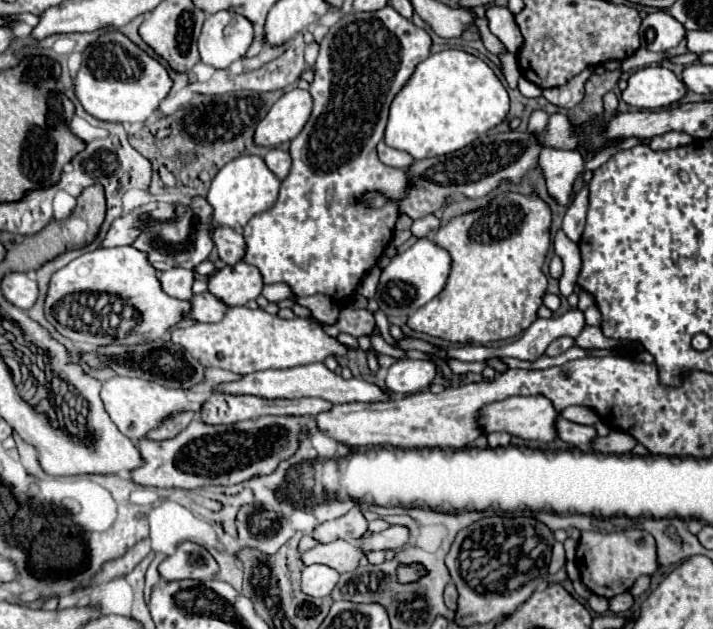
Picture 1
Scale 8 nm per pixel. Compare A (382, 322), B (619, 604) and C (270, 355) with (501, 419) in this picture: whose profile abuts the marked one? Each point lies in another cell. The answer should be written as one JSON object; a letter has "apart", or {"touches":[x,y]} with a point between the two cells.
{"A":"apart","B":"apart","C":"apart"}

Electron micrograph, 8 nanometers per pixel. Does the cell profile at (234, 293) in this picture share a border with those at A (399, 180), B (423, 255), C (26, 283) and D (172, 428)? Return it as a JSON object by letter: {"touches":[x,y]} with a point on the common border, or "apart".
{"A":{"touches":[256,268]},"B":"apart","C":"apart","D":"apart"}

